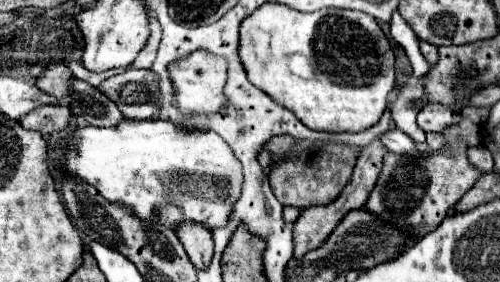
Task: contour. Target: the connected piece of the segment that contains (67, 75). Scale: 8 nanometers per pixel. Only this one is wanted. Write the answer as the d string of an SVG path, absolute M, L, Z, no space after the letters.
M51 64L51 66L45 68L45 72L41 76L37 76L37 86L45 94L51 94L55 98L61 98L61 96L67 96L69 90L71 90L69 88L71 76L73 74L63 64Z

